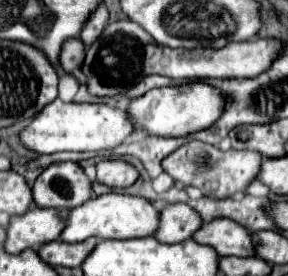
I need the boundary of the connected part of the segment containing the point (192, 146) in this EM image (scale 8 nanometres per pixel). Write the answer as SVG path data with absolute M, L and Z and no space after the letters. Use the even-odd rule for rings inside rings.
M190 140L184 146L180 146L176 152L172 152L168 158L164 158L162 166L164 166L164 172L168 172L174 178L174 182L180 182L184 186L196 186L206 196L224 200L224 198L234 196L236 192L244 192L256 180L256 174L260 174L262 160L264 156L254 150L222 152L206 142Z

